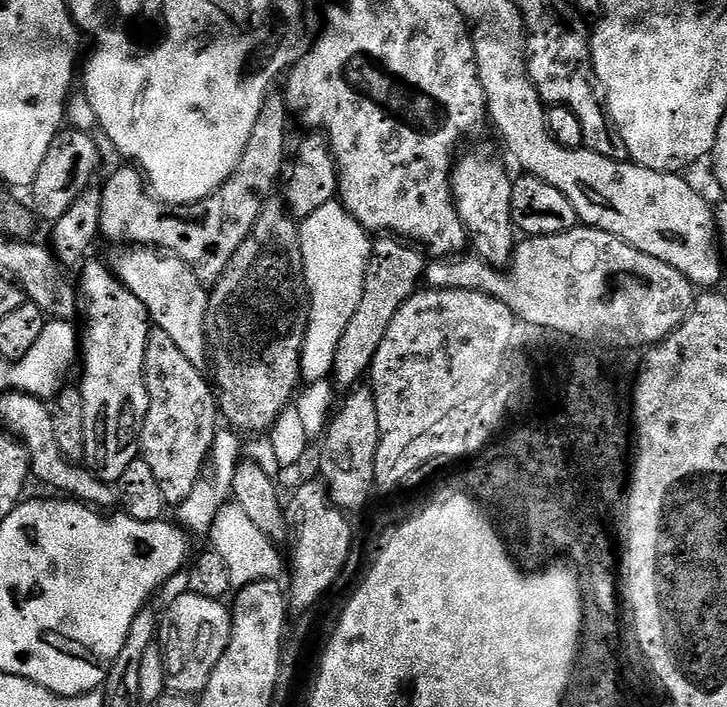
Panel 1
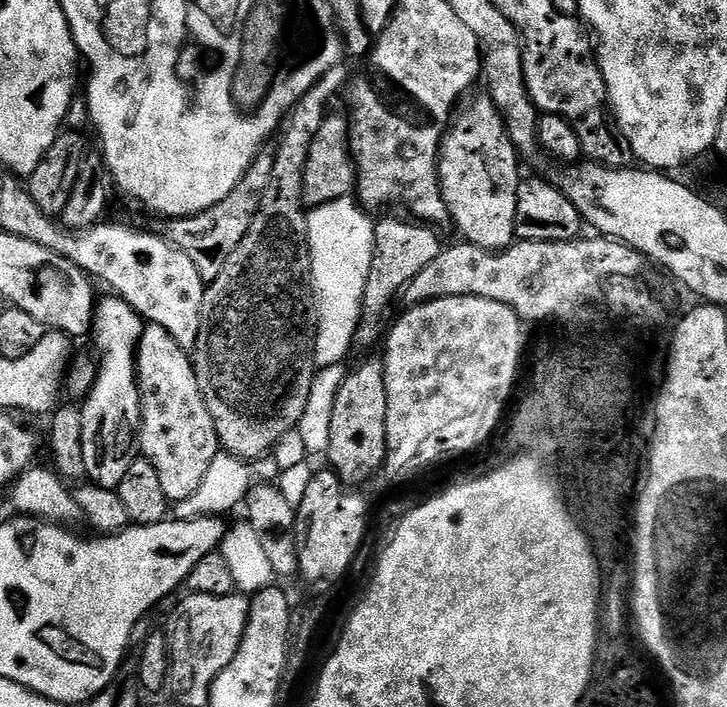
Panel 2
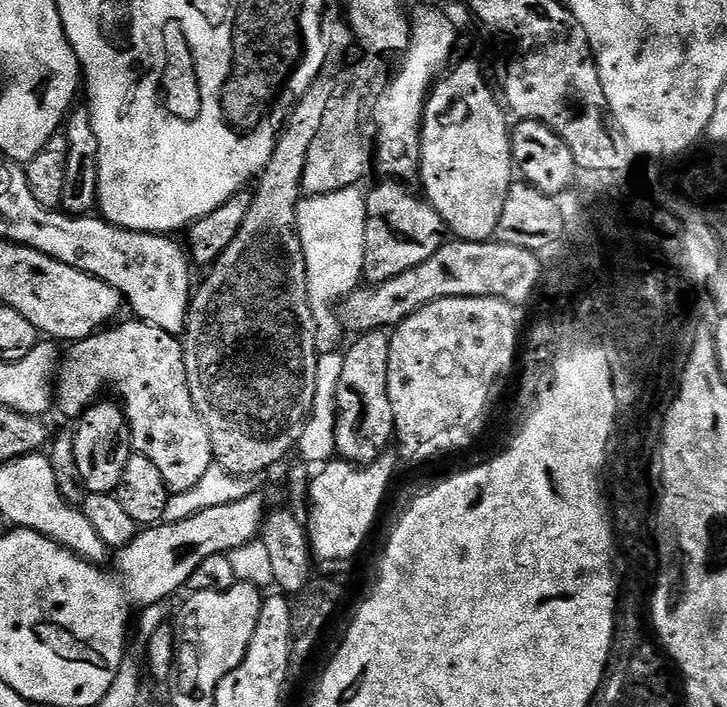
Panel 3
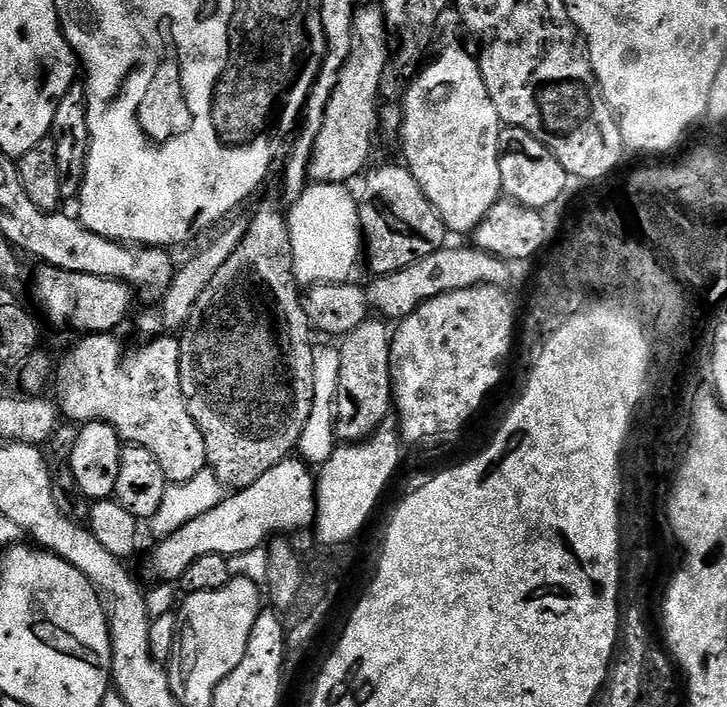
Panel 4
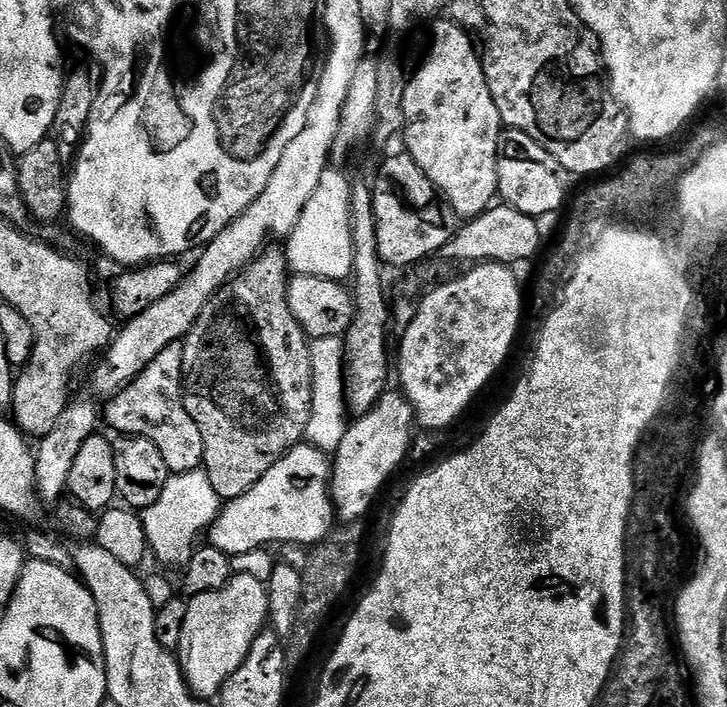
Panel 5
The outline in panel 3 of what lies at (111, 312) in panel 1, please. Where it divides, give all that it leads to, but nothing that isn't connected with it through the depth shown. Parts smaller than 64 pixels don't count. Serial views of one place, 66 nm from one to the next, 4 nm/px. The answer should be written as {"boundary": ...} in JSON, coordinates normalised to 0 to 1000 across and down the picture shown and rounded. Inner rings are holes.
{"boundary":[[[138,570],[117,577],[116,587],[109,590],[106,600],[110,601],[102,607],[99,618],[102,645],[121,696],[158,697],[168,665],[173,665],[173,653],[184,644],[182,611],[176,607],[176,593],[171,590],[171,579],[164,570]]]}

